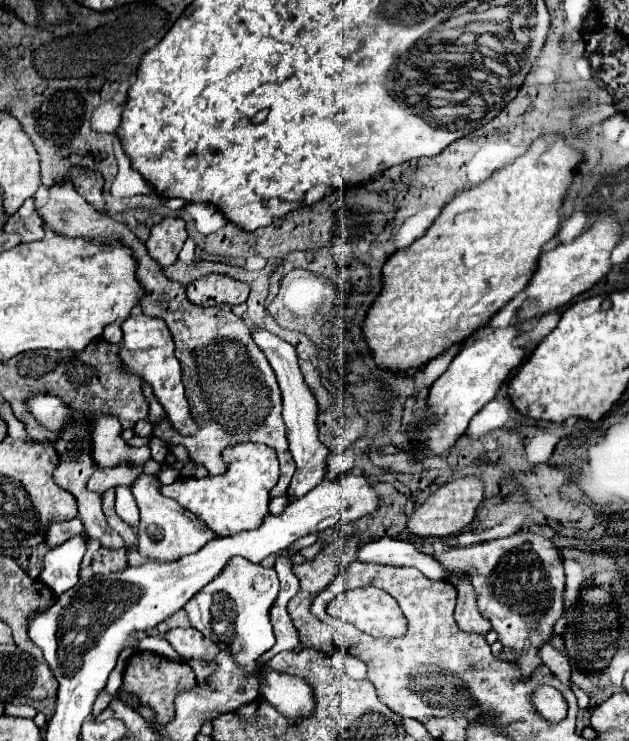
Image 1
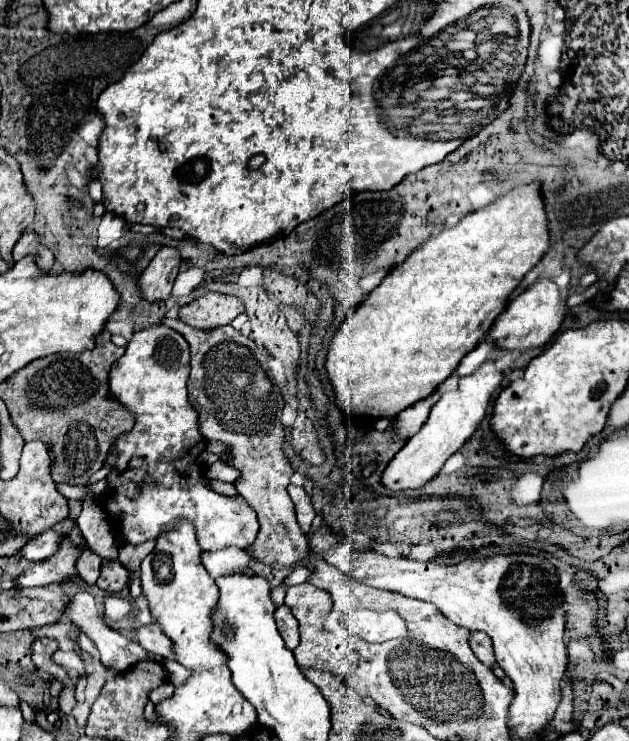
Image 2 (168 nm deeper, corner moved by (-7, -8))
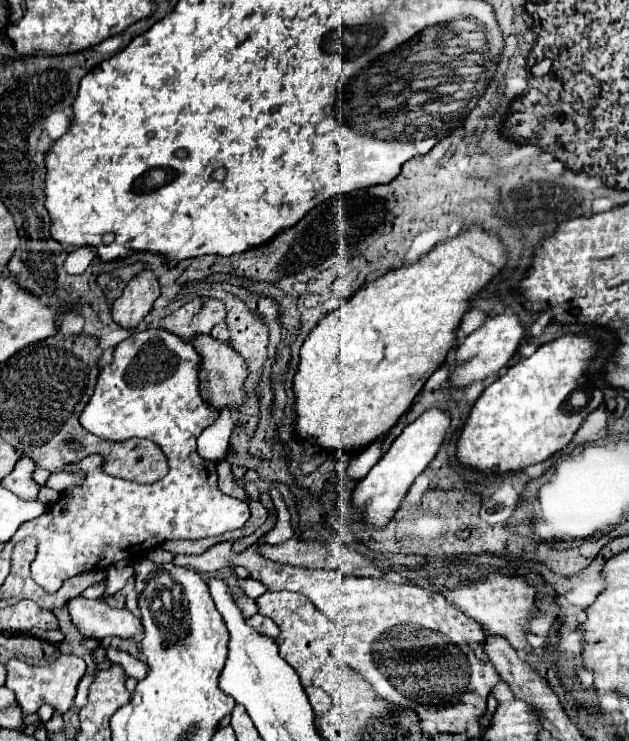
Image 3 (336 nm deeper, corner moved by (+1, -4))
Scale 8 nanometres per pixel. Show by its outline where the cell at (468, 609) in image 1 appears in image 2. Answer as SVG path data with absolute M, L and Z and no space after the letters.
M471 632L471 638L469 638L469 646L471 650L475 652L475 656L487 664L489 668L495 664L495 656L493 656L493 642L487 634L483 632Z

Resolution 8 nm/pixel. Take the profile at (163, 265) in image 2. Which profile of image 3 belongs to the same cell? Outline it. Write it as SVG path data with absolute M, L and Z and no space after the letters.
M143 270L137 278L133 278L123 294L113 302L111 314L115 324L121 328L135 332L139 322L151 312L153 302L159 298L159 282L157 278Z

